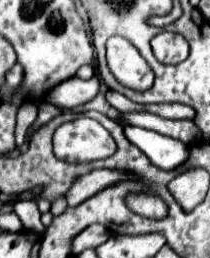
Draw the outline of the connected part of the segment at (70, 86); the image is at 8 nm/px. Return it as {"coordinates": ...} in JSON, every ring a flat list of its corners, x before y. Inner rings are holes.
{"coordinates":[[93,76,89,80,81,80,81,78,69,78,67,82,59,84,57,88,53,88,49,92,51,104,61,106,61,108,75,108,79,104,89,102,95,94,99,92,99,80]]}

